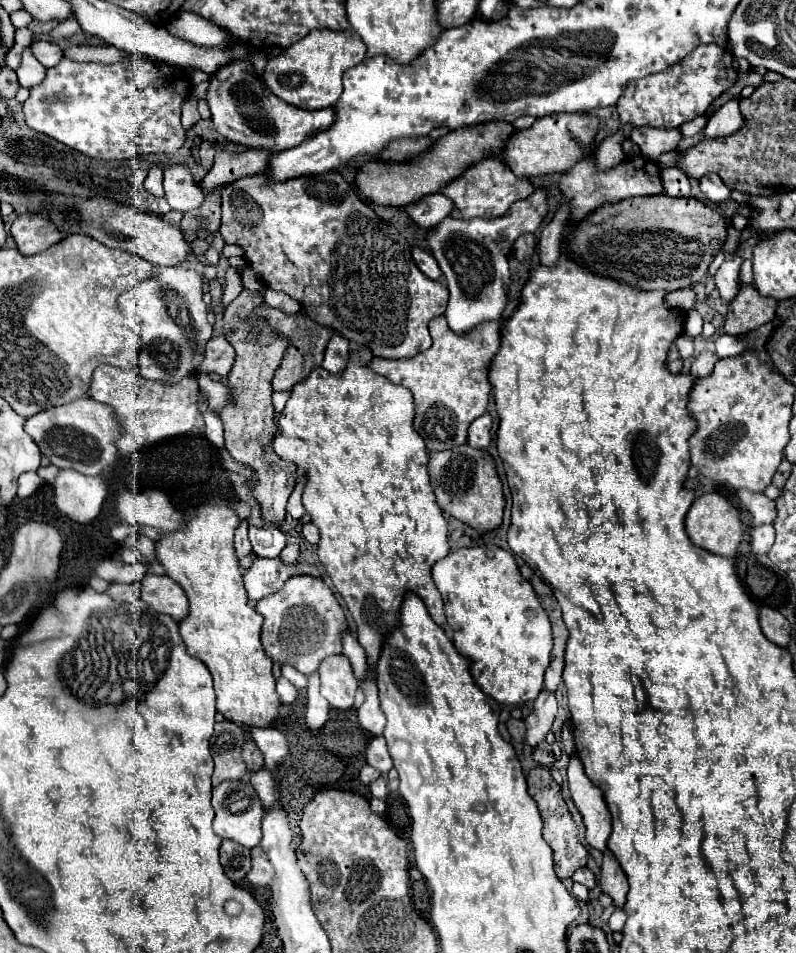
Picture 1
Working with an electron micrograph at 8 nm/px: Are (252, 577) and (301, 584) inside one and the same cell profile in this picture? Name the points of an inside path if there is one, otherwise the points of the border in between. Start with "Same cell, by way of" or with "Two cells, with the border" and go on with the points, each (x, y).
Two cells, with the border (255, 604), (258, 604), (260, 599), (272, 595), (272, 593), (280, 592), (280, 589), (284, 587), (288, 579), (296, 575), (323, 576)

